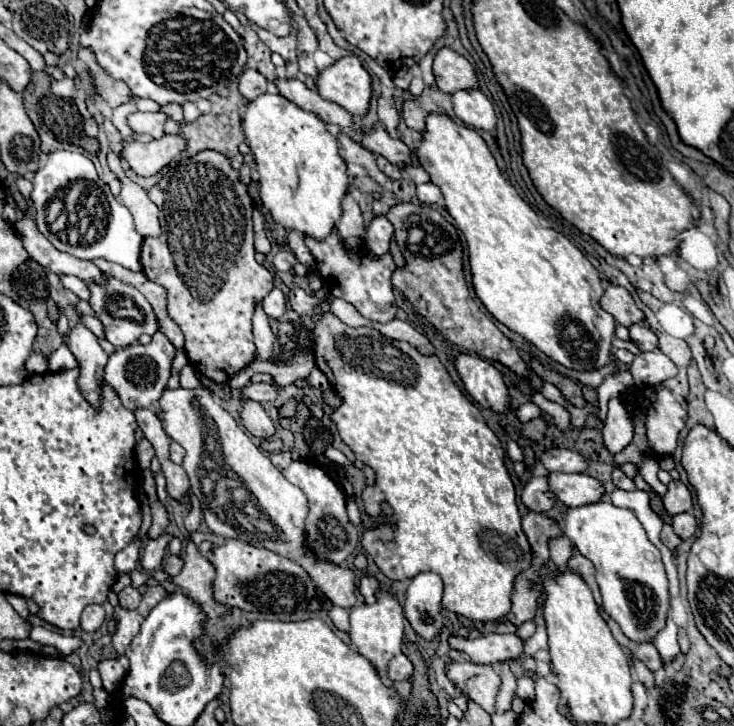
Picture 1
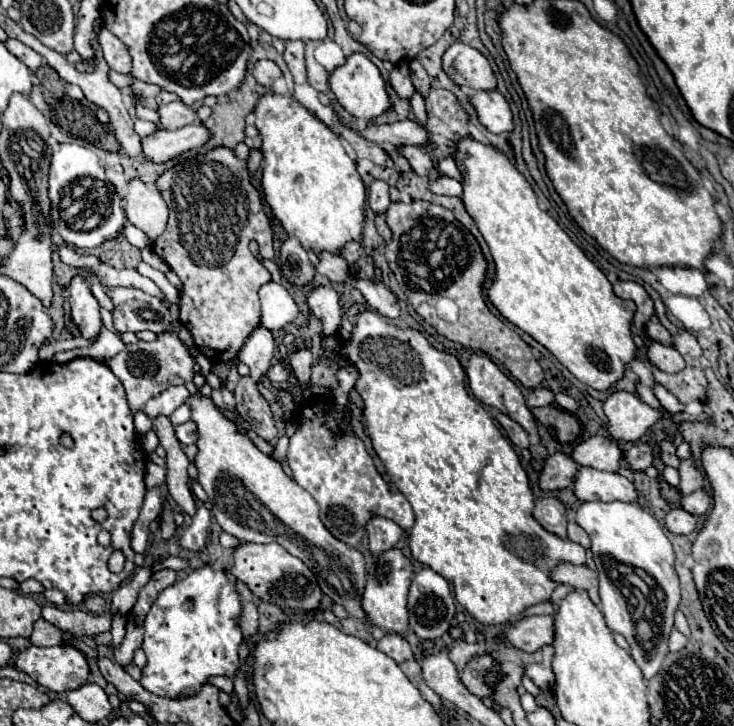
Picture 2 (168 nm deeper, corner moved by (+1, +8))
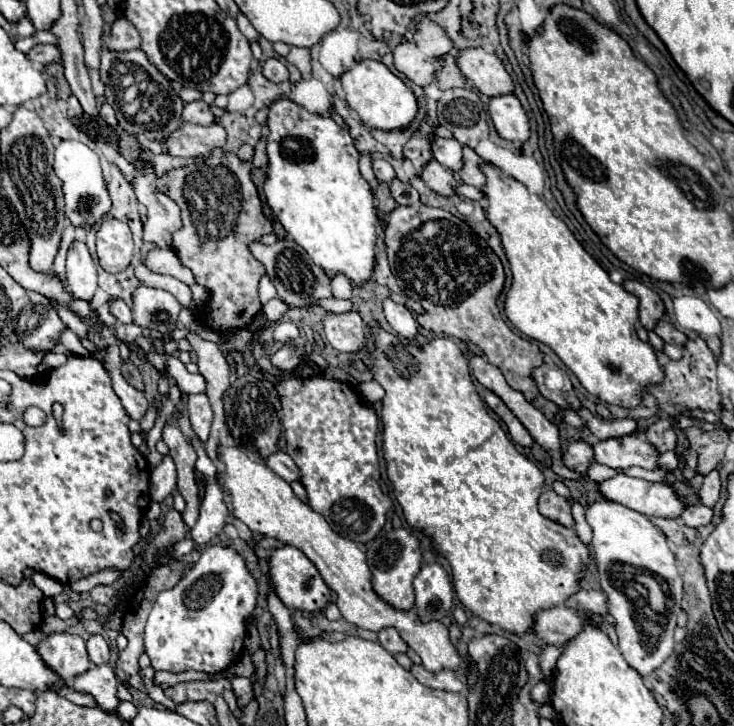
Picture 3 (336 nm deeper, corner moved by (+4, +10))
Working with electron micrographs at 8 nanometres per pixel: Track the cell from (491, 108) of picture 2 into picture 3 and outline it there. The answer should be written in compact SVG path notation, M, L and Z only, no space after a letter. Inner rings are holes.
M497 96L489 102L489 114L493 118L493 124L501 138L511 142L527 142L531 136L529 118L517 100L517 96Z

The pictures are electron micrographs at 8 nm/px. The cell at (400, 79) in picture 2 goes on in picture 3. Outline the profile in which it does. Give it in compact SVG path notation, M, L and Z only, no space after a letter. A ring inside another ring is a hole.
M429 16L417 22L415 32L393 48L395 66L419 86L429 86L443 68L443 58L455 48L447 30Z

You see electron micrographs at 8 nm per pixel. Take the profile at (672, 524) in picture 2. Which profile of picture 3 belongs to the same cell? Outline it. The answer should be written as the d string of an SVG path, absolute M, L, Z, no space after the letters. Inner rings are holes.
M689 506L683 514L681 514L681 522L685 526L693 526L693 528L699 528L699 526L707 526L713 518L713 508L709 506Z

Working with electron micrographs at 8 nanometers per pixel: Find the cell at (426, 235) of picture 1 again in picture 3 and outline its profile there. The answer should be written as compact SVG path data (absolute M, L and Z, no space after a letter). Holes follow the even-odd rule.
M399 206L387 220L385 244L391 272L401 282L403 294L417 300L427 310L427 314L417 318L419 324L435 334L447 334L479 346L487 360L503 372L507 384L531 402L537 396L531 370L543 364L543 354L537 344L515 334L499 314L497 298L505 286L505 270L497 254L469 224L443 208ZM429 220L437 222L437 236L435 240L421 242L415 232Z

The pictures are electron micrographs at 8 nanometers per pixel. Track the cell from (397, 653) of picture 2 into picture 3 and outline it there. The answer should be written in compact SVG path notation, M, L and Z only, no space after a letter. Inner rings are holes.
M383 628L379 632L379 644L389 650L391 654L397 654L397 652L407 652L407 644L405 640L399 636L399 632L395 628Z

